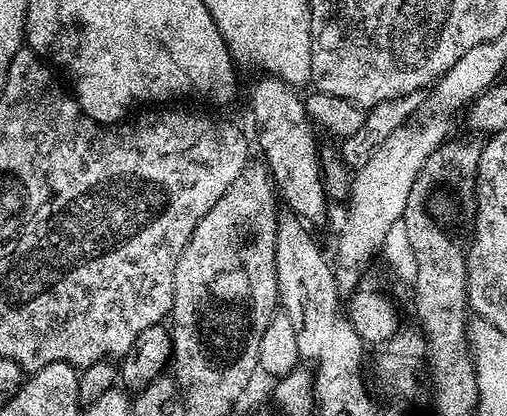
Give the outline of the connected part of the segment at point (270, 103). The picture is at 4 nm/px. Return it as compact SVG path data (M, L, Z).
M264 75L261 78L261 81L256 81L252 85L252 113L256 116L256 137L260 140L261 151L264 152L263 164L268 166L283 204L285 201L288 204L285 206L305 222L320 221L328 209L330 198L324 191L324 174L320 171L321 150L316 147L316 139L312 135L314 126L308 120L308 112L304 109L301 94L296 94L299 92L280 77Z

